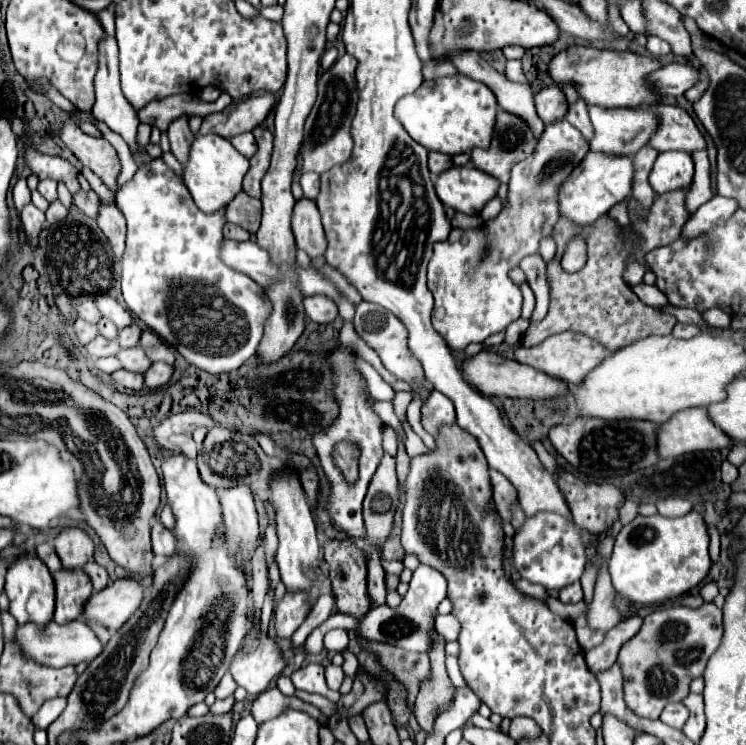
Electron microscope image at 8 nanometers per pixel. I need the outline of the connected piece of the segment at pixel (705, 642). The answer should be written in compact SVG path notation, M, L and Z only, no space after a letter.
M704 602L700 608L674 606L648 614L640 632L628 640L618 654L628 708L632 708L636 716L658 720L666 704L680 702L688 696L690 682L702 676L706 660L720 646L720 640L722 610L716 608L714 602Z

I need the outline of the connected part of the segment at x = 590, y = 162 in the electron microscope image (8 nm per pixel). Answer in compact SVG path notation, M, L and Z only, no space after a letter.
M588 152L582 162L572 170L572 174L560 186L558 212L560 218L568 218L574 224L594 224L600 216L604 216L614 204L622 202L632 192L632 158L628 156L602 156L596 152Z

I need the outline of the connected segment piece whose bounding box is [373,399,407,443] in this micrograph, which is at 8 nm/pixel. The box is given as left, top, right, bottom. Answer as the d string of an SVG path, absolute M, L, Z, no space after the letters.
M376 399L373 402L373 409L384 424L391 426L395 431L397 431L398 434L400 434L405 443L407 439L406 434L398 417L394 413L393 405L390 402Z

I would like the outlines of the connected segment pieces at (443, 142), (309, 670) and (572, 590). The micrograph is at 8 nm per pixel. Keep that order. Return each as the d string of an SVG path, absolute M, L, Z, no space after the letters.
M462 74L424 80L414 94L404 96L396 104L396 118L414 140L428 152L444 152L448 156L468 154L472 148L488 148L496 112L498 104L494 92L490 92L486 84L474 82Z
M308 664L300 670L296 670L292 674L292 682L298 690L306 690L306 692L314 692L314 694L322 694L326 696L328 700L332 702L338 702L338 694L332 692L328 686L326 686L326 680L324 680L324 666L320 664Z
M574 582L574 584L566 586L566 588L562 588L560 590L560 600L564 604L568 604L568 602L580 602L582 600L582 586L580 586L580 582Z

